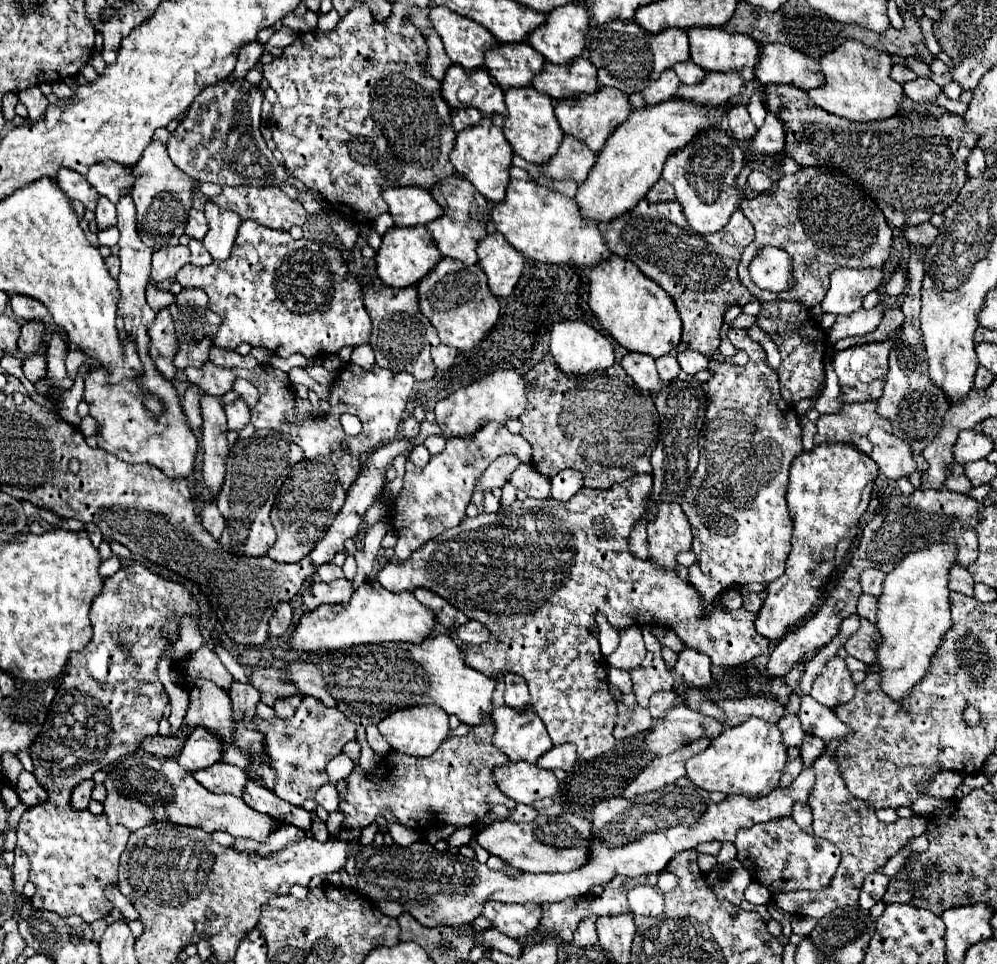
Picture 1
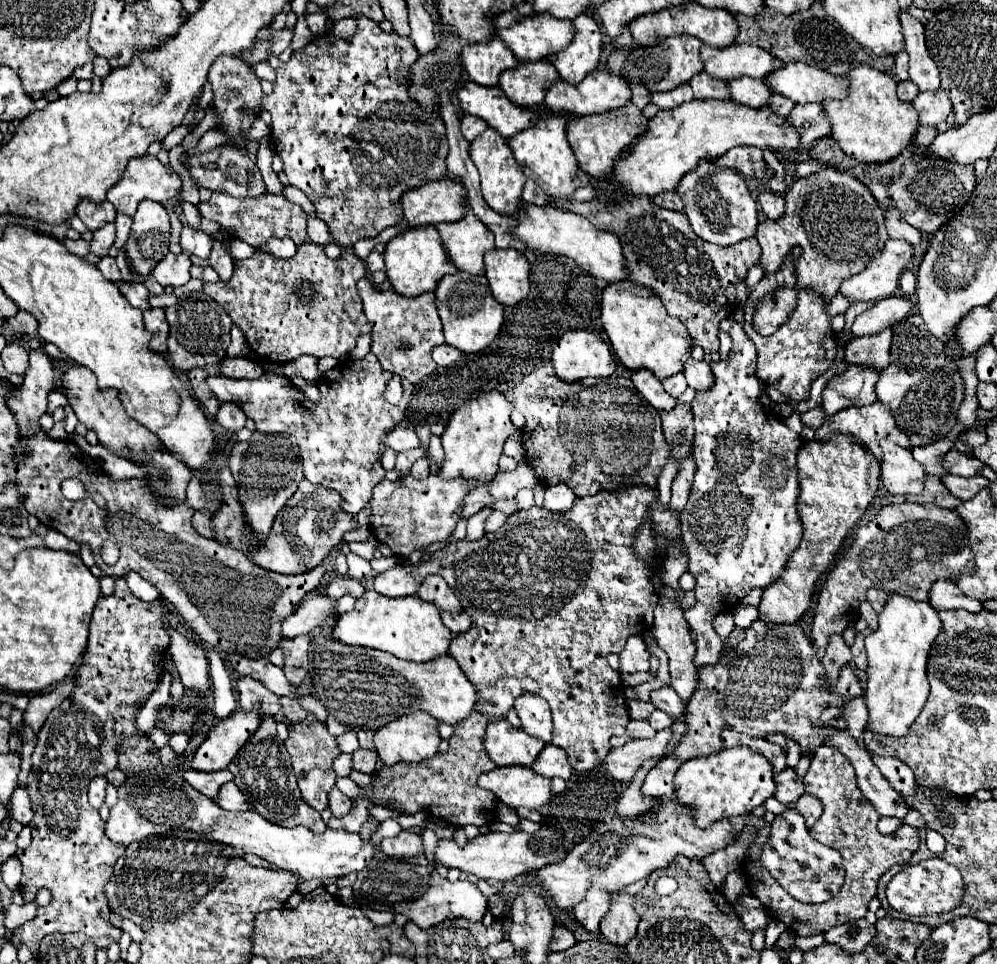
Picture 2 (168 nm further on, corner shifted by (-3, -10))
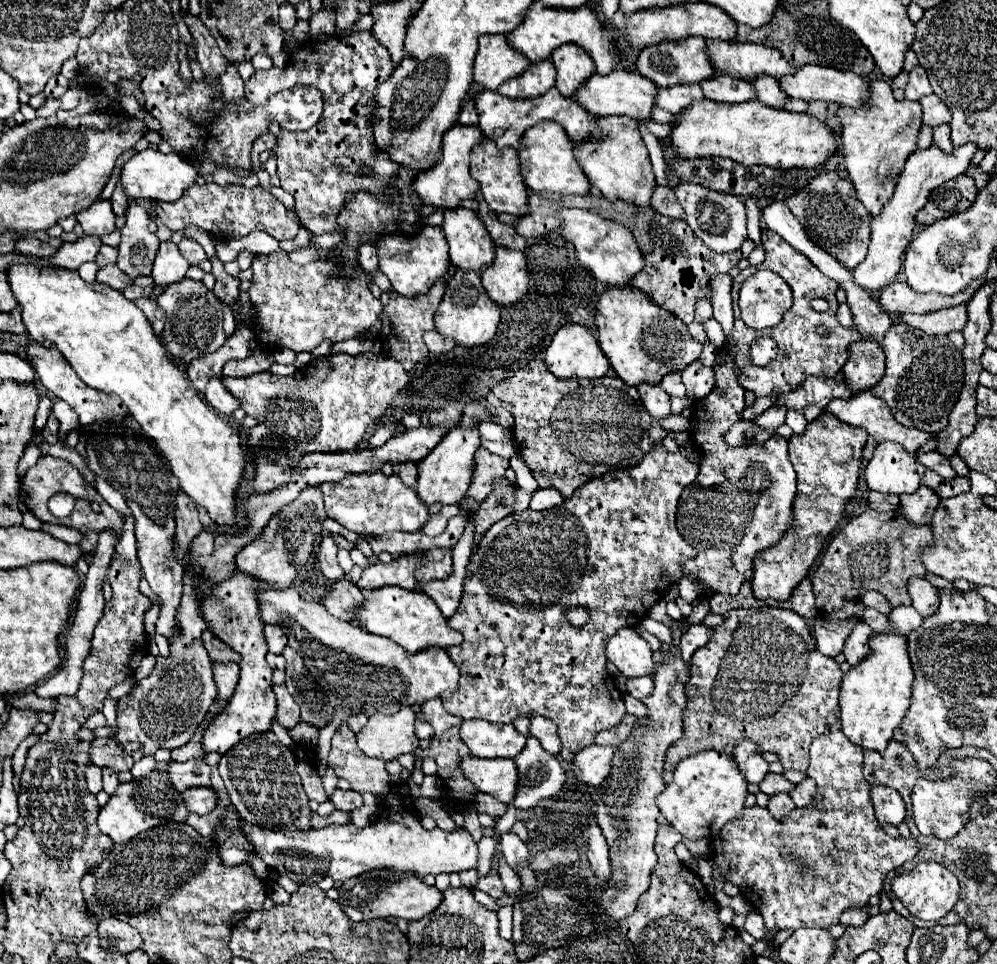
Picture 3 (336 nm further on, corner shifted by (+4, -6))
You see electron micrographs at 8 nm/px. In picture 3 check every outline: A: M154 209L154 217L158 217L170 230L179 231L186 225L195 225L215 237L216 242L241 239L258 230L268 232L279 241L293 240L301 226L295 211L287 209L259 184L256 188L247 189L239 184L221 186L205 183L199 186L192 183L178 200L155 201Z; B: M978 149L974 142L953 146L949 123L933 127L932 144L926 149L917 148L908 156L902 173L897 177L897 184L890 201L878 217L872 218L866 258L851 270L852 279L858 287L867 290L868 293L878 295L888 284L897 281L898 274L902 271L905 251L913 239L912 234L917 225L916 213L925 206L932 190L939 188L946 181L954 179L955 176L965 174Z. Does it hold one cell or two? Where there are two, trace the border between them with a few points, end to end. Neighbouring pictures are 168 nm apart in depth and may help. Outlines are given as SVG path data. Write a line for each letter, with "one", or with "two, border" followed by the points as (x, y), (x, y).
A: one
B: two, border (933, 140), (945, 151), (949, 151), (953, 146)

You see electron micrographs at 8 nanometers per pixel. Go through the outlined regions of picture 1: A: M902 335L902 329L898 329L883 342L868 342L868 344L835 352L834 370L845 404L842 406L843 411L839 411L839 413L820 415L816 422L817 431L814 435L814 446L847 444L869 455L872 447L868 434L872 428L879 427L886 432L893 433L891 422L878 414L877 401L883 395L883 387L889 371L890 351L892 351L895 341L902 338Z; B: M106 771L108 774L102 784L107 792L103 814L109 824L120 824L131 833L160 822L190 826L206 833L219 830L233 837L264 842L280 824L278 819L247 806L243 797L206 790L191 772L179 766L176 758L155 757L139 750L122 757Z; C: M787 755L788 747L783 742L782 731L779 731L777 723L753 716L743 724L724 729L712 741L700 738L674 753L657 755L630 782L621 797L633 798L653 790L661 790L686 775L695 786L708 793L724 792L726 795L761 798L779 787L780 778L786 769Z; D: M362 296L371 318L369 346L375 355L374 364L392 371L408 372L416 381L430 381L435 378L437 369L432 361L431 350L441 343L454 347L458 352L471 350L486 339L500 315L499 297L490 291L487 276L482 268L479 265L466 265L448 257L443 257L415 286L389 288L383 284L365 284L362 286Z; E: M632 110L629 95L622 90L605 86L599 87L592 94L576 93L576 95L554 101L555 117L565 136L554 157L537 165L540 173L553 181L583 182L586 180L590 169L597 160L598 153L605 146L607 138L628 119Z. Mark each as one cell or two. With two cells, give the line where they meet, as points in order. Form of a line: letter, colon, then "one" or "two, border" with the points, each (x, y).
A: two, border (876, 401), (867, 400), (845, 403)
B: one
C: two, border (710, 740), (702, 751), (693, 755), (684, 764), (685, 774)
D: two, border (415, 286), (419, 310), (436, 330), (441, 342)
E: two, border (565, 135), (571, 134), (581, 139), (597, 153)

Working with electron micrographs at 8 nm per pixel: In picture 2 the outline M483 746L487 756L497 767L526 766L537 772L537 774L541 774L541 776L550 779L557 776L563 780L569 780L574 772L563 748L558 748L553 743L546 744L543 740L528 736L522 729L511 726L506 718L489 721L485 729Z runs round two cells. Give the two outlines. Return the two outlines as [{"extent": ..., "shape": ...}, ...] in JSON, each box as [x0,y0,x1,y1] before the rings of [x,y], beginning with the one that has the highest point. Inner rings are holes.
[{"extent":[483,718,546,767],"shape":[[[506,718],[489,721],[485,729],[483,746],[489,759],[497,767],[526,766],[535,762],[546,743],[514,728]]]},{"extent":[530,743,574,780],"shape":[[[553,743],[546,744],[542,752],[539,752],[533,765],[530,765],[531,770],[541,774],[541,776],[553,779],[554,776],[560,777],[563,780],[569,780],[574,772],[565,750],[558,748]]]}]

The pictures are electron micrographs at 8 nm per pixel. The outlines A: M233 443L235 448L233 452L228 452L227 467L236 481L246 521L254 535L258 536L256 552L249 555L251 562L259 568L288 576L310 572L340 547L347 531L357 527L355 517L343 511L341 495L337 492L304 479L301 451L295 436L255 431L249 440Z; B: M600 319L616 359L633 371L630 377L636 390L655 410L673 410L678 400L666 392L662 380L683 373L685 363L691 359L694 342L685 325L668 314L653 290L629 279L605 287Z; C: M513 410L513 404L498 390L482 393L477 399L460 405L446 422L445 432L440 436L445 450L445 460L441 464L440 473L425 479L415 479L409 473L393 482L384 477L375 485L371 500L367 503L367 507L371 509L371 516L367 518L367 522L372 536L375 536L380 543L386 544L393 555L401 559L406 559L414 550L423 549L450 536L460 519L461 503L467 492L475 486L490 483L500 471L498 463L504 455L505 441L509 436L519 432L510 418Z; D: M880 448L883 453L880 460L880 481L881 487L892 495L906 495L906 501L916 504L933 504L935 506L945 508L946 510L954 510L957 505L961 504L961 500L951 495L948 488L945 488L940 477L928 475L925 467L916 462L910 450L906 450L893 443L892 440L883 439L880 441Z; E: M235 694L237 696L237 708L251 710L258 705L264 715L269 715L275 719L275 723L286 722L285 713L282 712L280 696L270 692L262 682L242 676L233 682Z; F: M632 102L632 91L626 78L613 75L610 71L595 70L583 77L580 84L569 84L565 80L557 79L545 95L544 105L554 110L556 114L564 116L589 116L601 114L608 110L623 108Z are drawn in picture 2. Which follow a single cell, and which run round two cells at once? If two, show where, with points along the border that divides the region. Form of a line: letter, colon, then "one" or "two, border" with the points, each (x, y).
A: two, border (303, 478), (276, 513), (266, 540), (258, 546)
B: two, border (633, 371), (639, 368), (648, 369), (661, 381)
C: two, border (439, 475), (445, 479), (459, 477), (470, 479), (475, 485)
D: two, border (928, 475), (924, 480), (922, 491), (907, 496)
E: one
F: one

